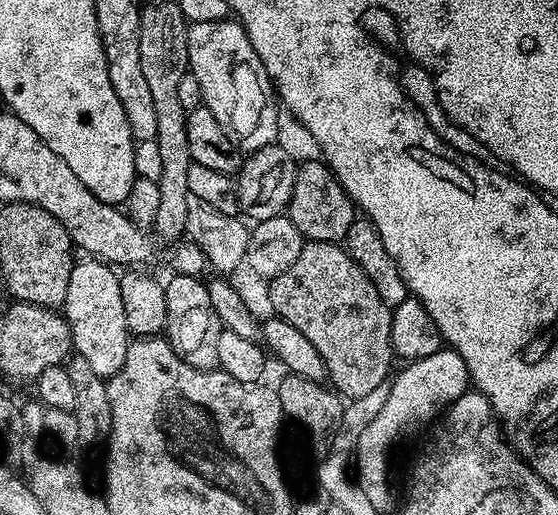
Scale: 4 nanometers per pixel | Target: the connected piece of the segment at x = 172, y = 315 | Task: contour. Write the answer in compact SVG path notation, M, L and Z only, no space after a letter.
M174 274L171 282L165 283L168 300L168 320L164 337L170 347L192 368L201 370L219 369L220 355L216 349L216 340L223 330L220 316L216 316L216 308L212 308L212 296L208 296L206 282L201 277L193 278L187 274Z

